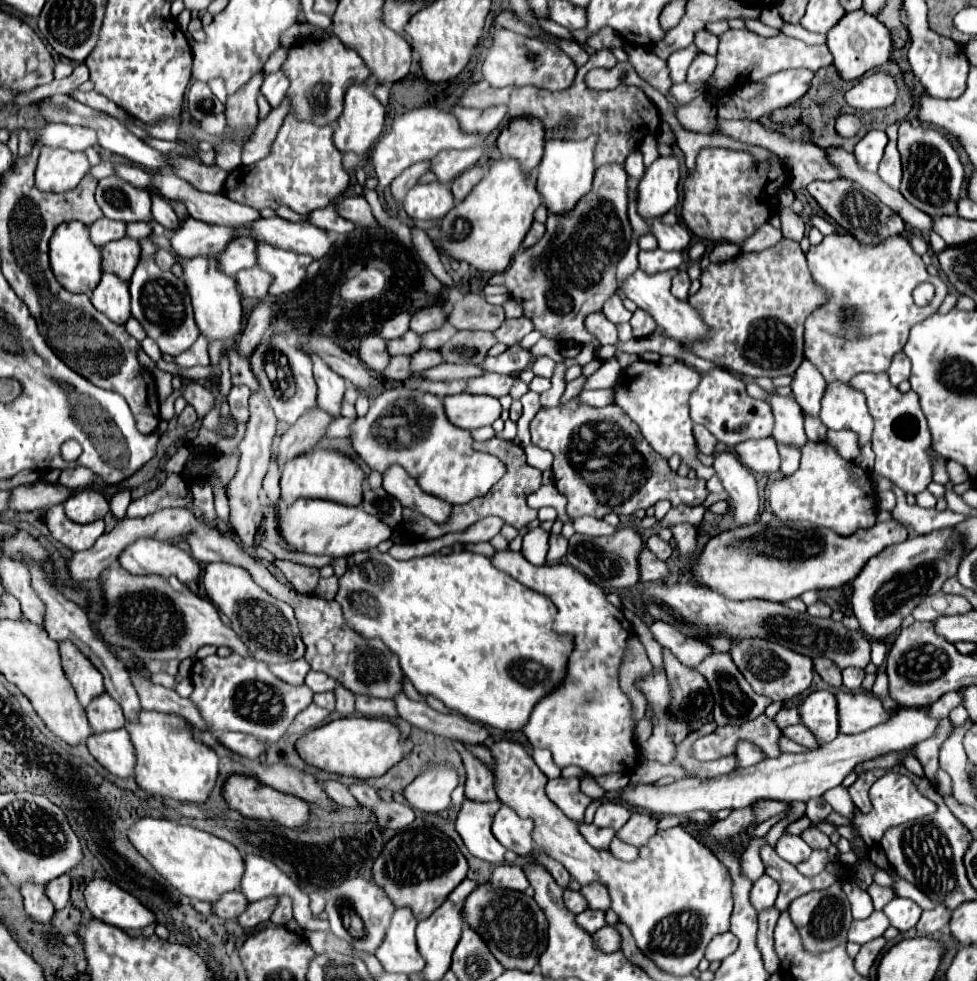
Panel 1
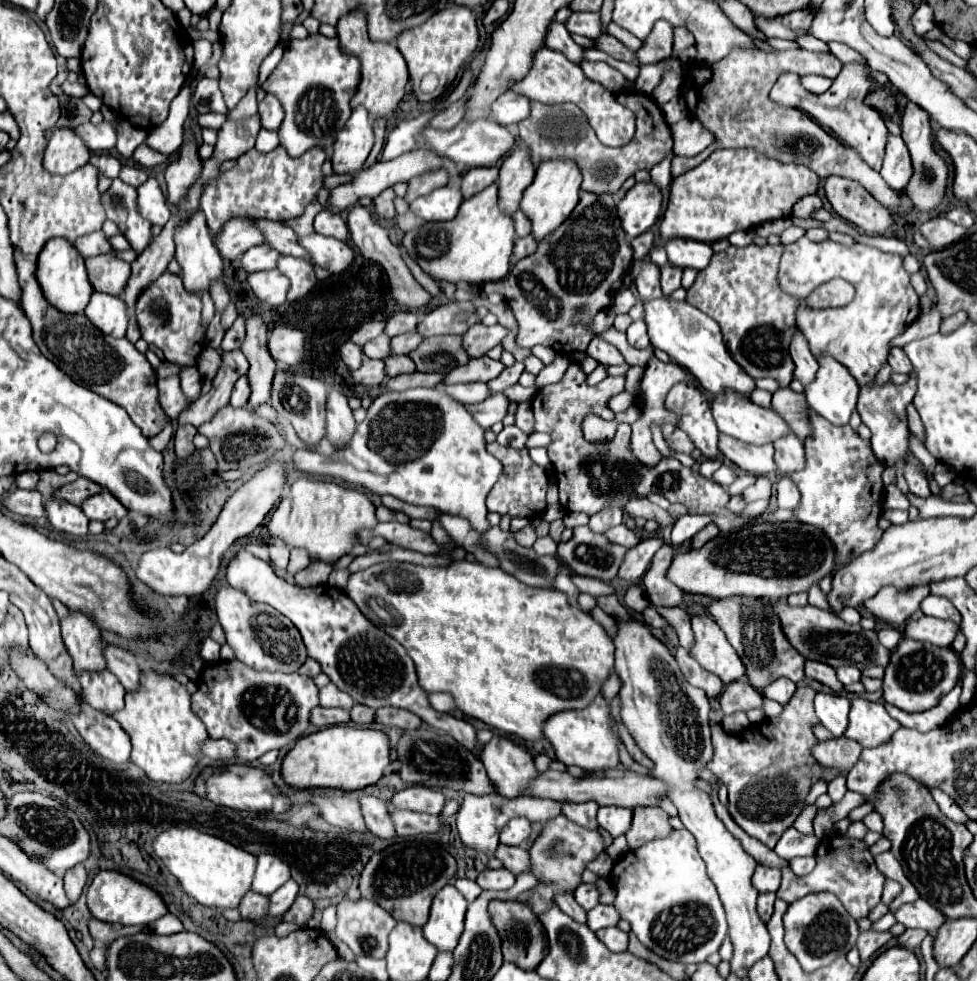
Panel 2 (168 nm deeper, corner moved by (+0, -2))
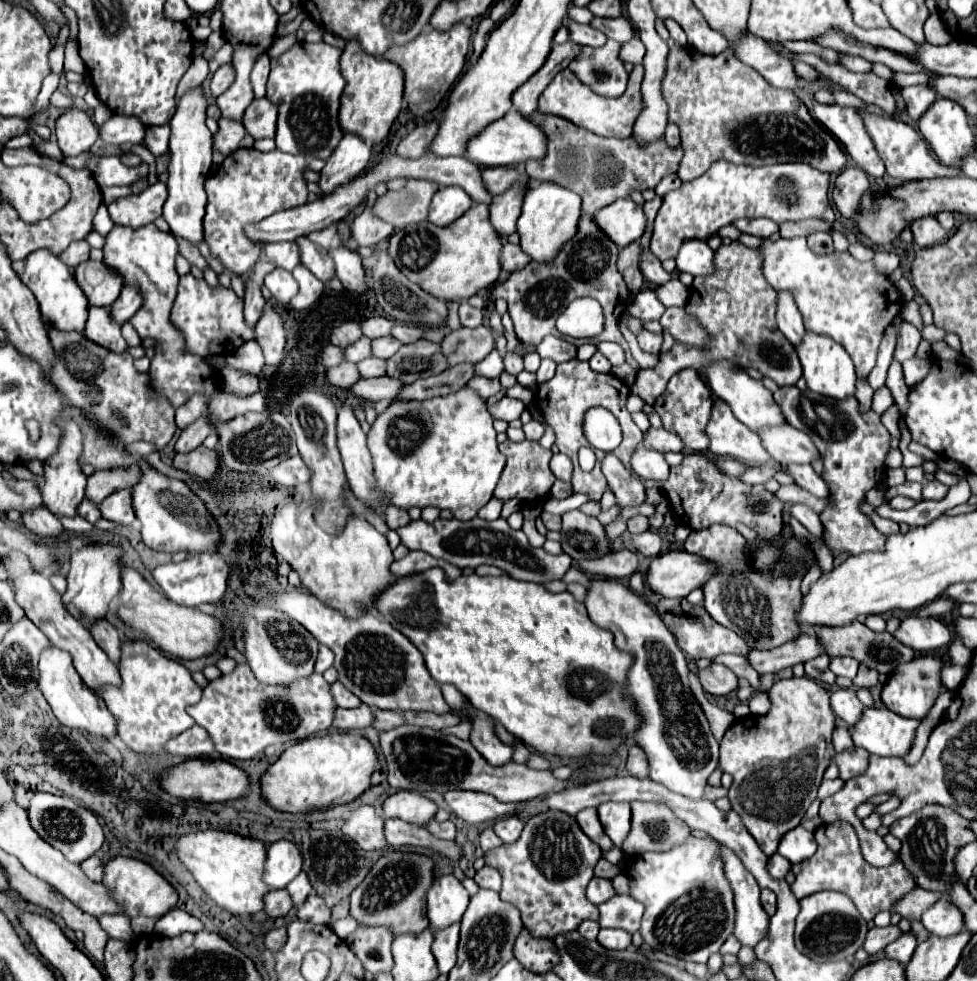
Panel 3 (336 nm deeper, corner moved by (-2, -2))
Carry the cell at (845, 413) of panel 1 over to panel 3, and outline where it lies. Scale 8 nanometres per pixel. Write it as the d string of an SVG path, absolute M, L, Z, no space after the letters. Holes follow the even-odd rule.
M805 331L803 341L795 347L799 361L803 365L803 377L807 379L807 387L815 393L821 393L825 397L835 397L835 399L845 399L847 395L855 393L855 367L845 351L845 347L837 341L833 341L827 335L819 335L813 331Z

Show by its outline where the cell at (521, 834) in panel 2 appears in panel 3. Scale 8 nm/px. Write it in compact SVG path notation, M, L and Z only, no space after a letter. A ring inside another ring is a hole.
M505 817L493 823L493 831L503 843L515 843L523 831L523 821L519 821L517 817Z

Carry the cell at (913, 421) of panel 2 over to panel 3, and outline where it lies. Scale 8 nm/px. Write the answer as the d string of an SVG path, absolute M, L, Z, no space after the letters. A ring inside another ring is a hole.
M893 361L893 363L891 363L889 375L887 375L887 383L885 383L885 385L887 385L889 391L893 393L893 397L895 397L897 405L899 405L901 413L905 413L907 407L909 407L909 399L907 399L909 387L907 387L905 381L903 381L903 371L901 371L901 363L899 363L899 361Z

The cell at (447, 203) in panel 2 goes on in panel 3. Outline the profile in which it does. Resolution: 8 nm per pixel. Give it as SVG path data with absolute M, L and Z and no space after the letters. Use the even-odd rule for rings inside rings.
M443 187L433 195L429 207L429 221L445 227L459 219L471 205L473 199L461 187Z

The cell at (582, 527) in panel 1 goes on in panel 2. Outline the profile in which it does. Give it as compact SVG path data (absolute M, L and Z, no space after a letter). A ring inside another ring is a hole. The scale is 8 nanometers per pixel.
M623 523L617 527L611 527L603 533L611 543L619 543L625 547L635 547L639 543L639 535L635 535L635 531L629 531Z

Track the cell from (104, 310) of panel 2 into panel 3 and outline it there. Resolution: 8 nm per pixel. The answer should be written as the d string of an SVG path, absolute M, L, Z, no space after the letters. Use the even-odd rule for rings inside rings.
M89 309L89 319L85 325L85 337L113 353L123 353L127 349L127 343L121 335L121 327L109 319L107 309Z

